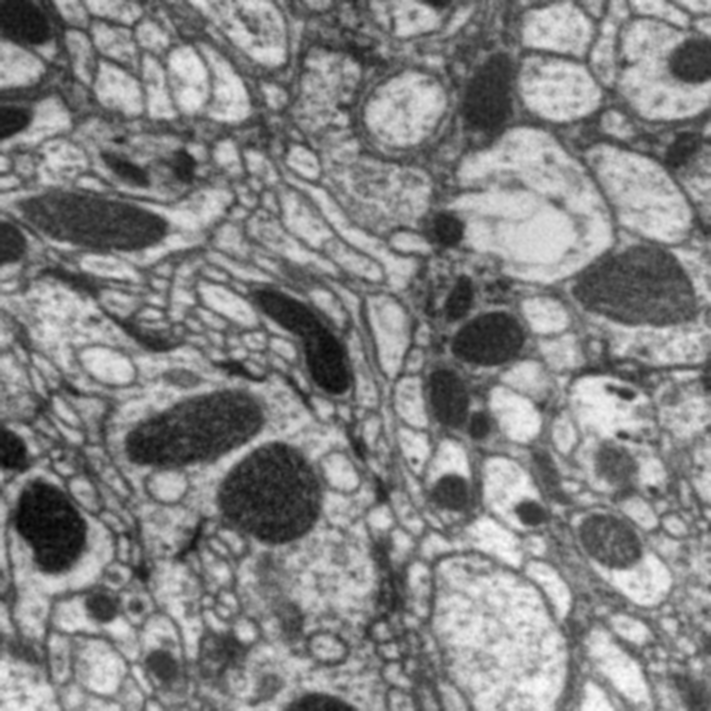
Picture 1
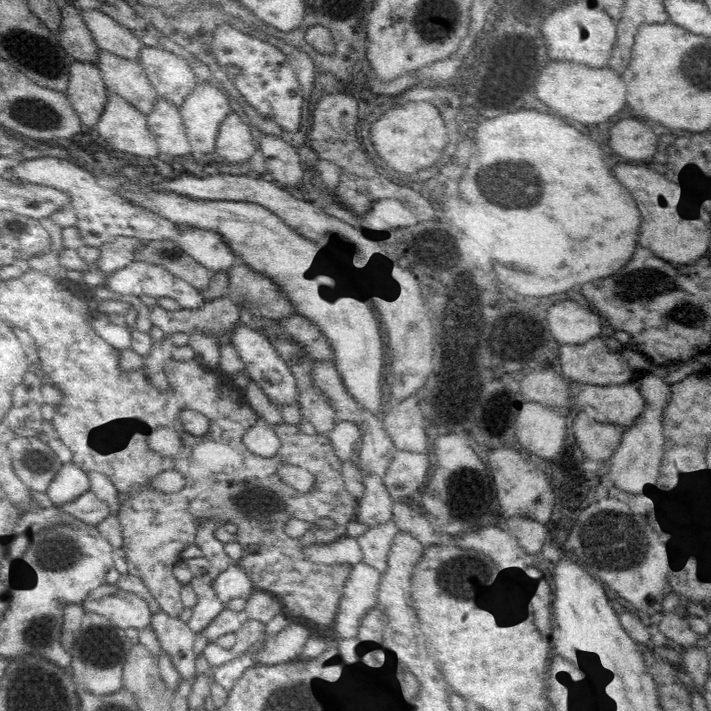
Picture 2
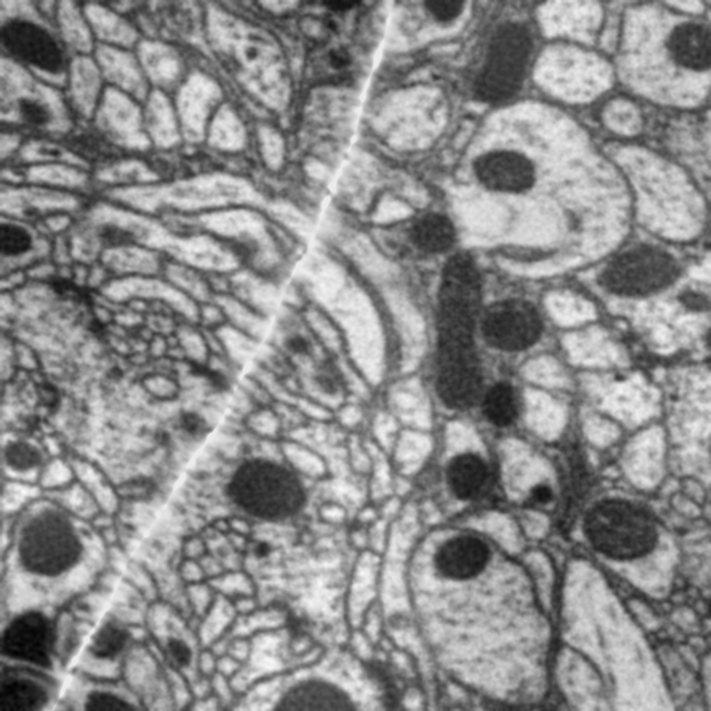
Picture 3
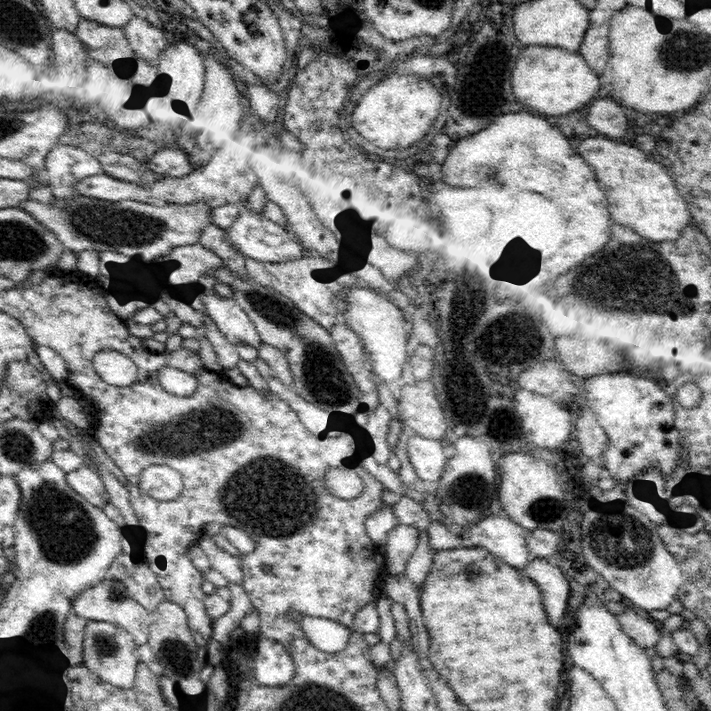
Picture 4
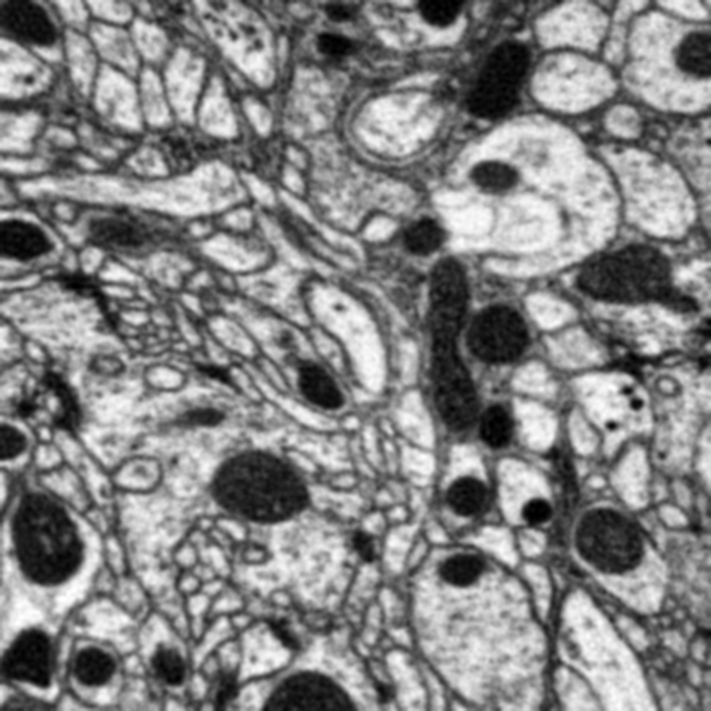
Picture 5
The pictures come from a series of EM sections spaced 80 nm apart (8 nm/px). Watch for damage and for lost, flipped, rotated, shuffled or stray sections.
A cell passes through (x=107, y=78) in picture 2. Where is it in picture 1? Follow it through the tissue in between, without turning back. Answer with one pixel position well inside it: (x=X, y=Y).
(x=117, y=43)

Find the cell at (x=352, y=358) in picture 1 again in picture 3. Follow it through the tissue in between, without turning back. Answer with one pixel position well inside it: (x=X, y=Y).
(x=328, y=335)

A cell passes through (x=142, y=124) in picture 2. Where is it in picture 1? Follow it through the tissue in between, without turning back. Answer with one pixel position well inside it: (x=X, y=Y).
(x=119, y=92)

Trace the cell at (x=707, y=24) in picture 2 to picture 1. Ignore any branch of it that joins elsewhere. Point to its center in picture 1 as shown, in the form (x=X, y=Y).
(x=653, y=5)

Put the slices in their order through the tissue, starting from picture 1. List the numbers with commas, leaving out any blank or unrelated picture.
1, 4, 5, 3, 2

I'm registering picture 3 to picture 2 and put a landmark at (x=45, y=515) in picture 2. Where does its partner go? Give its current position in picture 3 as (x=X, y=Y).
(x=34, y=510)

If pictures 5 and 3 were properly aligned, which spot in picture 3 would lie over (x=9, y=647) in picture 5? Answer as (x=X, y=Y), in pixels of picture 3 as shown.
(x=8, y=628)

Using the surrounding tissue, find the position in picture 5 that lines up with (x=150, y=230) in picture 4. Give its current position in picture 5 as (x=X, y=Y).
(x=145, y=236)

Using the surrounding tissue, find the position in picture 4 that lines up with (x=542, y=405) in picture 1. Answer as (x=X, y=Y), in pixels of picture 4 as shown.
(x=565, y=405)

